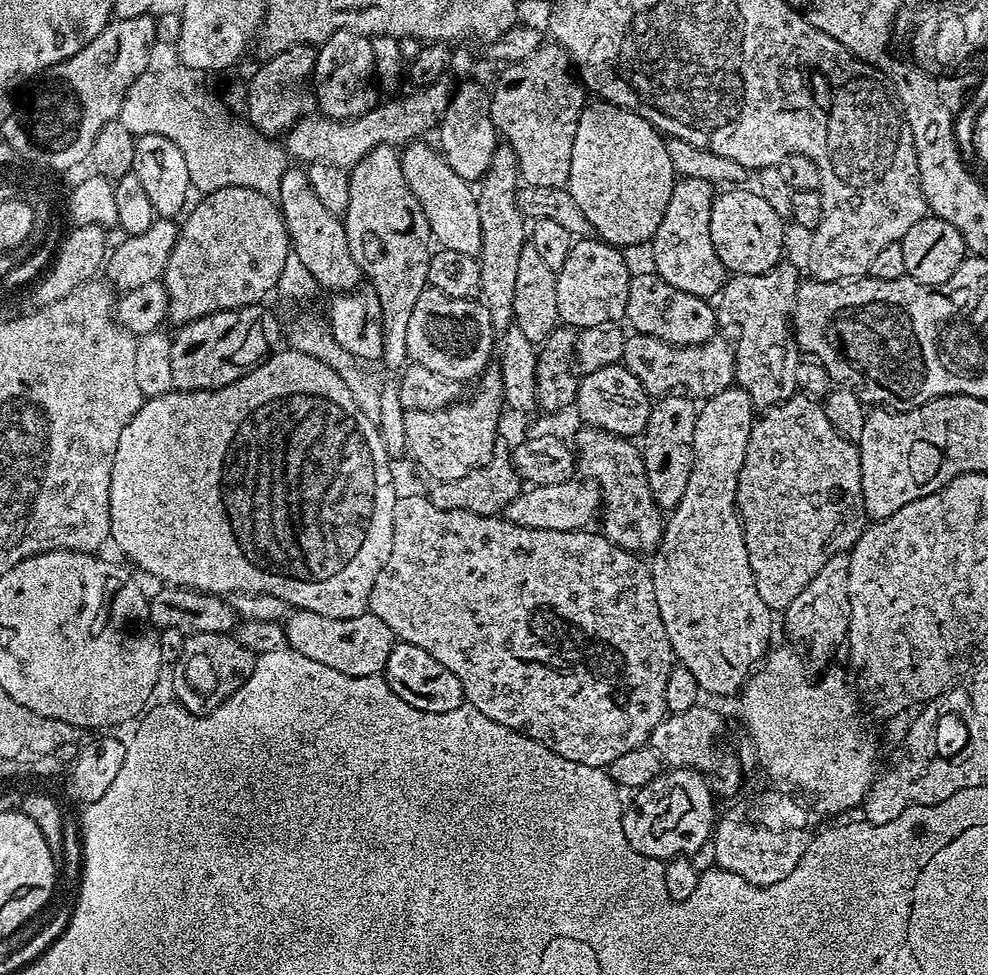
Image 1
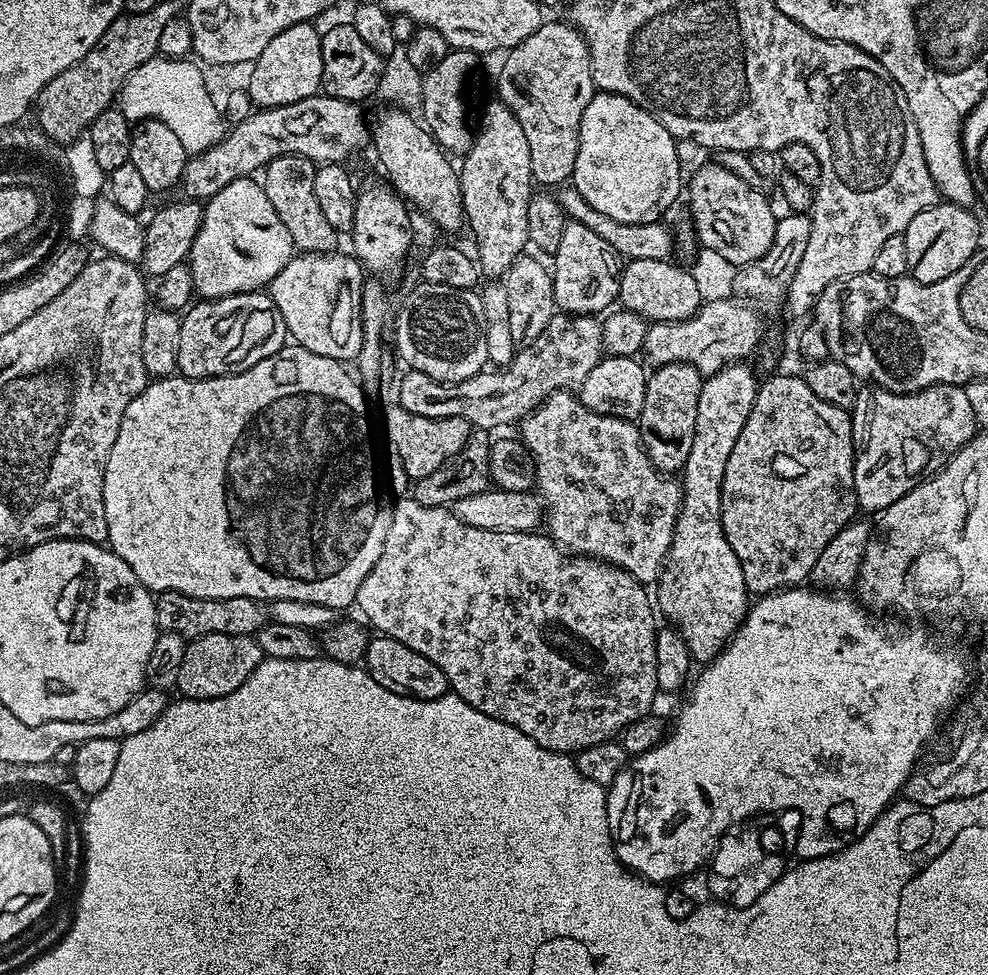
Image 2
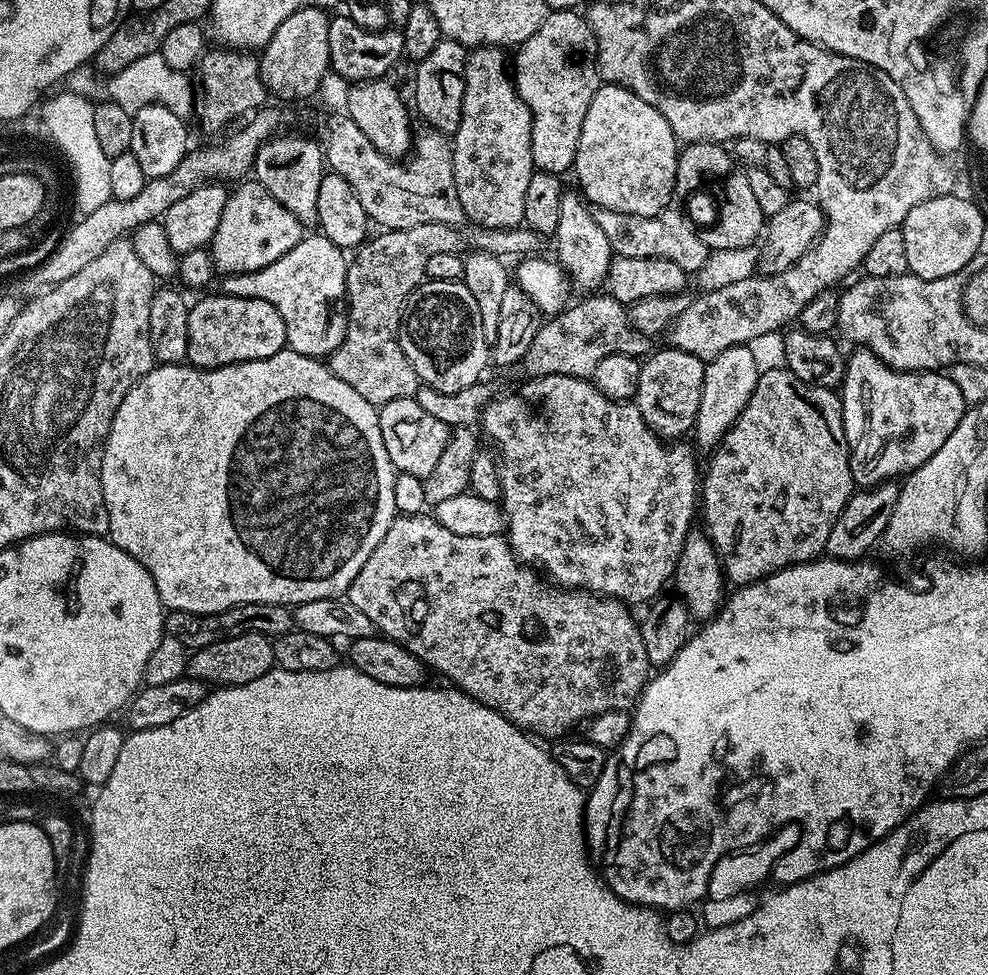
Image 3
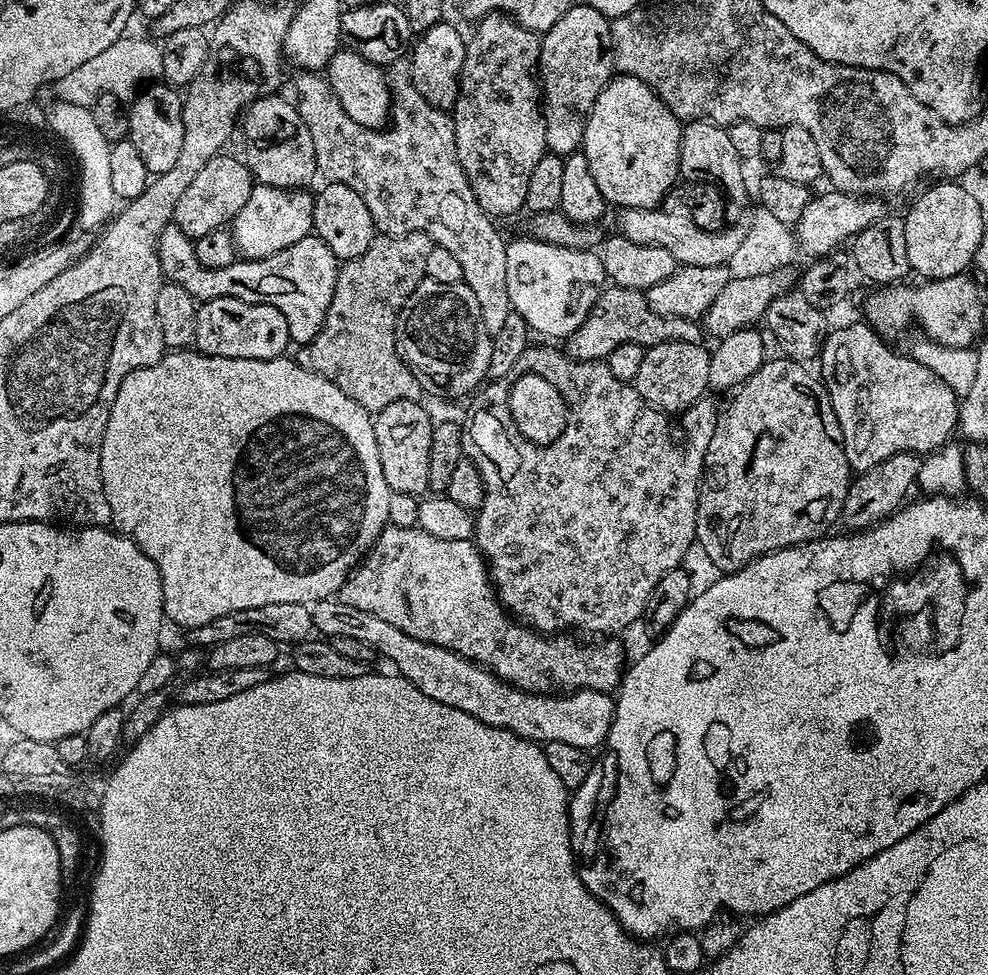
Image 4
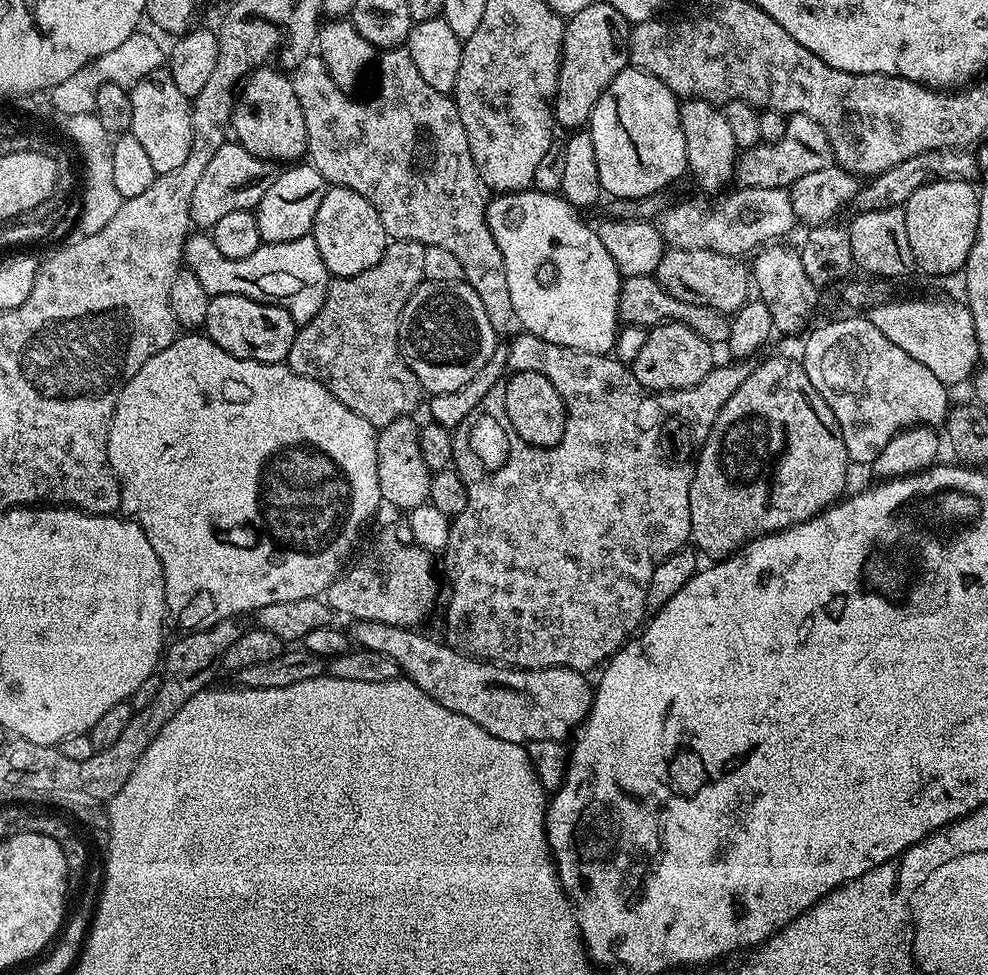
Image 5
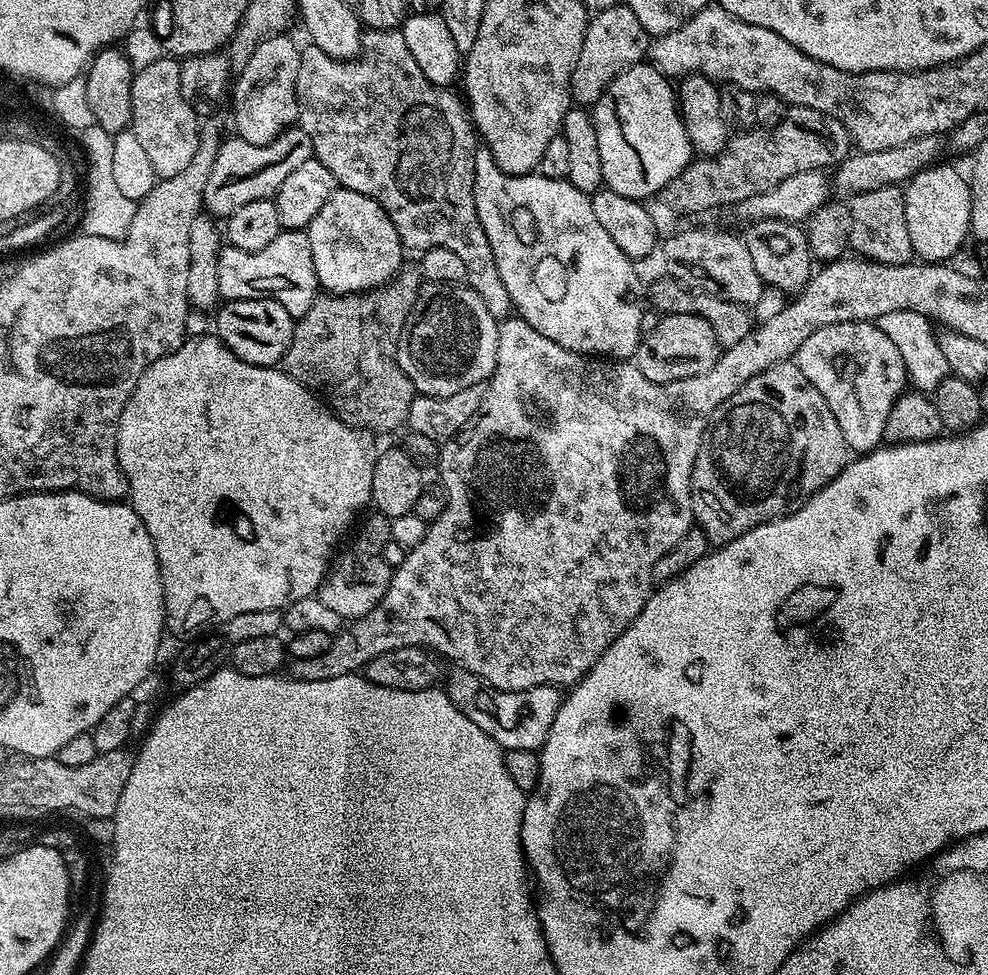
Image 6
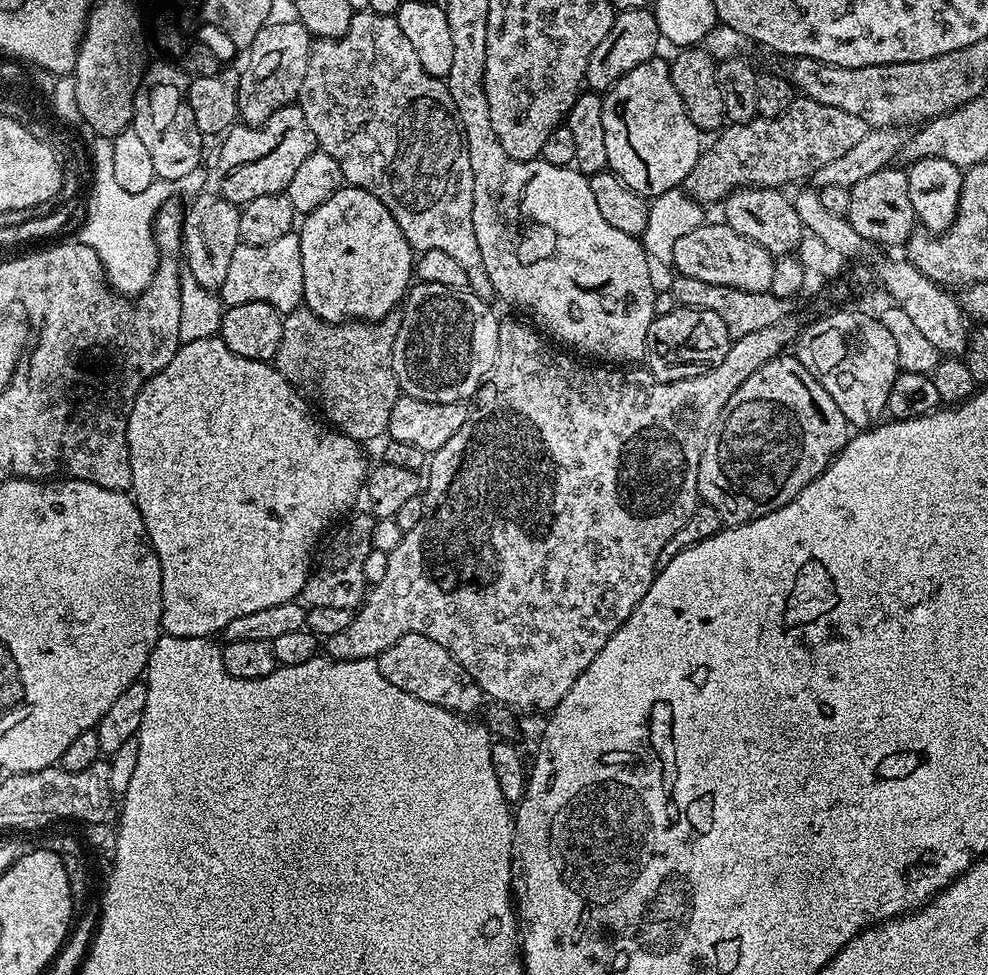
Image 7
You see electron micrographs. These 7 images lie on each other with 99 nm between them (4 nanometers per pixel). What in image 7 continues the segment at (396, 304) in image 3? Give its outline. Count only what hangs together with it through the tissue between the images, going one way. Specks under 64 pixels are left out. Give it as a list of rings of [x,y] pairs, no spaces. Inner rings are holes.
[[[306,306],[295,308],[283,317],[282,338],[278,342],[274,367],[292,383],[293,388],[309,405],[319,409],[322,416],[324,411],[323,419],[335,431],[361,442],[376,440],[387,433],[390,414],[402,394],[400,383],[394,374],[394,342],[398,338],[400,318],[401,313],[395,311],[371,322],[349,320],[342,324],[331,324],[318,318]]]

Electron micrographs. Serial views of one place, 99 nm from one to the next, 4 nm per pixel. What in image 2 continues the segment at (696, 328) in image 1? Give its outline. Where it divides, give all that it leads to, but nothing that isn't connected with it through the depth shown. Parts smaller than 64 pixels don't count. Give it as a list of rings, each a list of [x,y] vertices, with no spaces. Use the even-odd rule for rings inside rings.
[[[642,258],[629,260],[620,273],[619,303],[627,311],[643,316],[649,322],[678,322],[688,320],[702,303],[697,283],[687,267],[679,268],[671,259]]]

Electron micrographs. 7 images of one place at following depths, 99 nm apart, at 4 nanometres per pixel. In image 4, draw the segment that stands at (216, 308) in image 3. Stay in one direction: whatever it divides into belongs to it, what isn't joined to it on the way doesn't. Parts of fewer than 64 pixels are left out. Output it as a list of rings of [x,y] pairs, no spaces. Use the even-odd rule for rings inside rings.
[[[214,298],[197,307],[194,348],[207,356],[239,360],[274,360],[290,348],[288,327],[282,310],[269,304],[251,304],[238,298]]]

